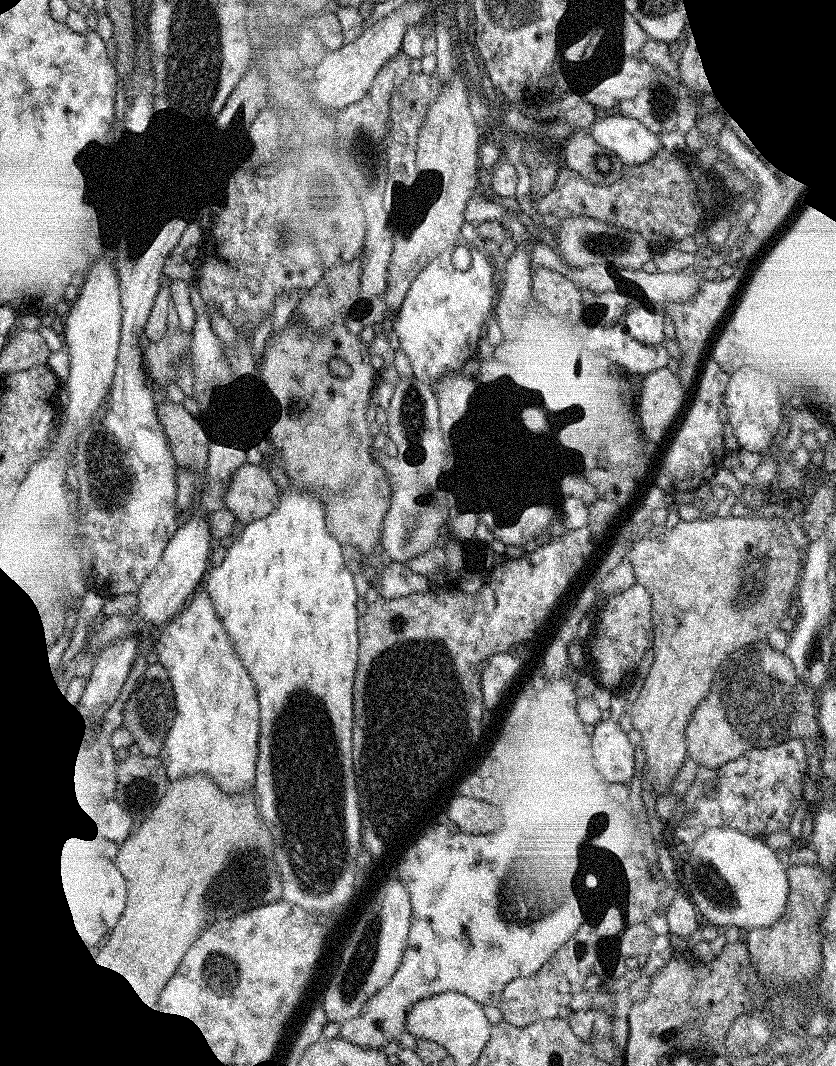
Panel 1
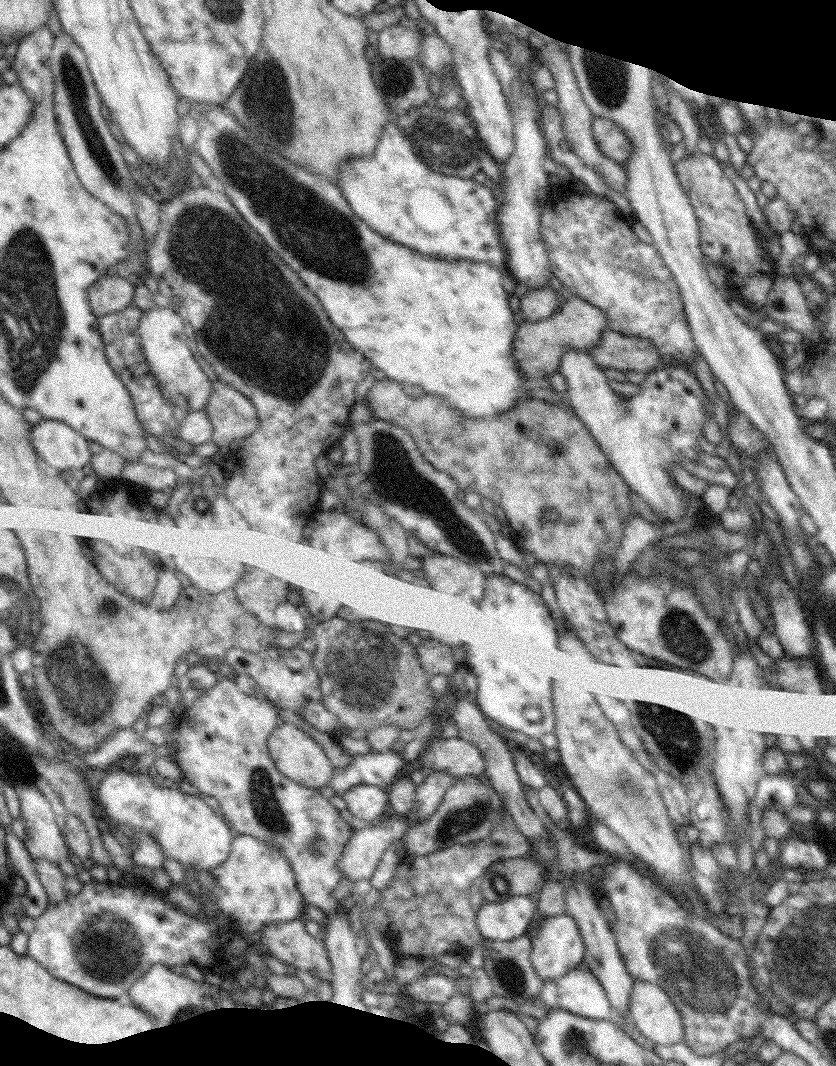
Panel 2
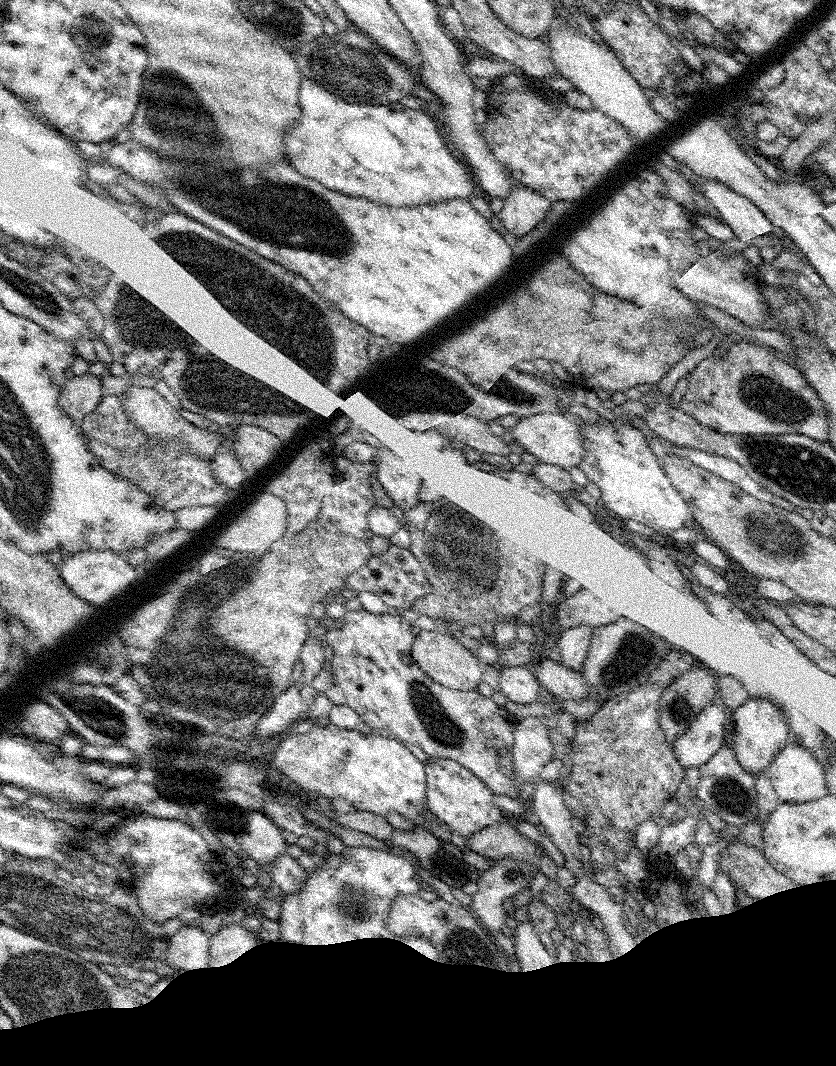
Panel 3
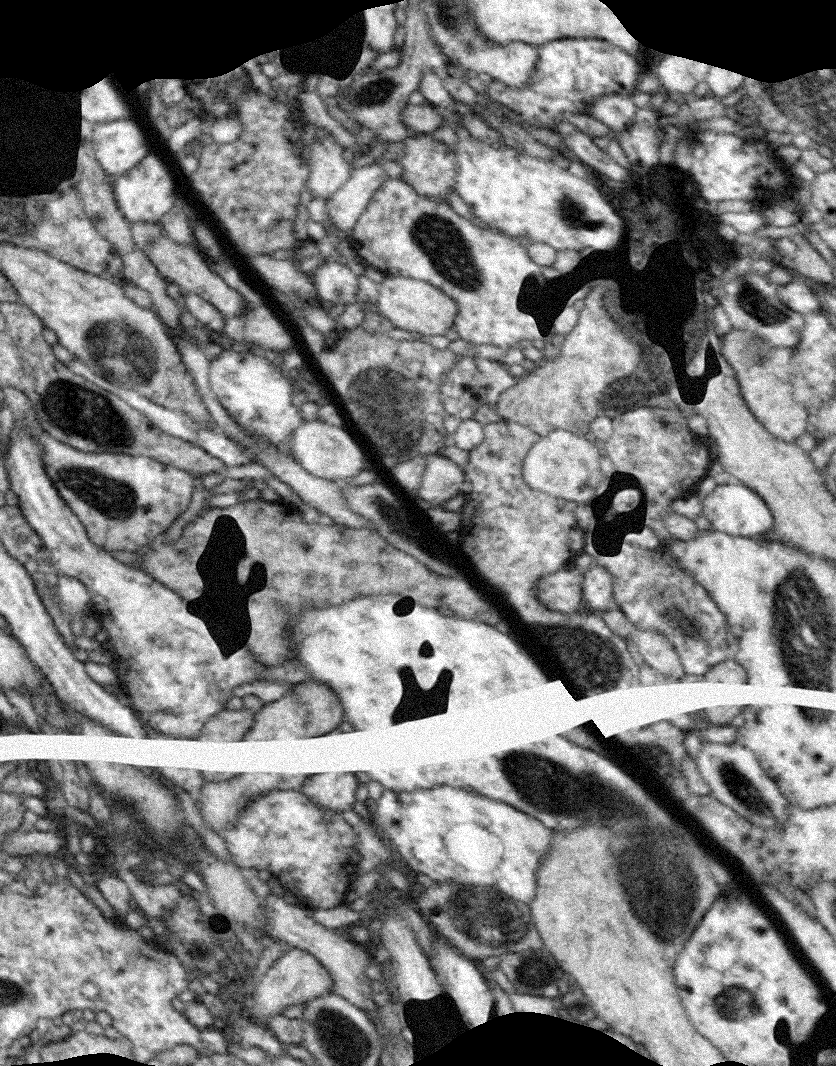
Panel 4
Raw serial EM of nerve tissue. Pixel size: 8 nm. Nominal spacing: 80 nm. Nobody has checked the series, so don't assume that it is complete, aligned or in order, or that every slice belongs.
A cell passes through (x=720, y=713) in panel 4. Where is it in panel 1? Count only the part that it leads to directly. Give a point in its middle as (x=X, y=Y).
(x=470, y=816)

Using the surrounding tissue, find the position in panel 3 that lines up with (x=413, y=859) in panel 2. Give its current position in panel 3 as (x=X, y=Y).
(x=584, y=727)

